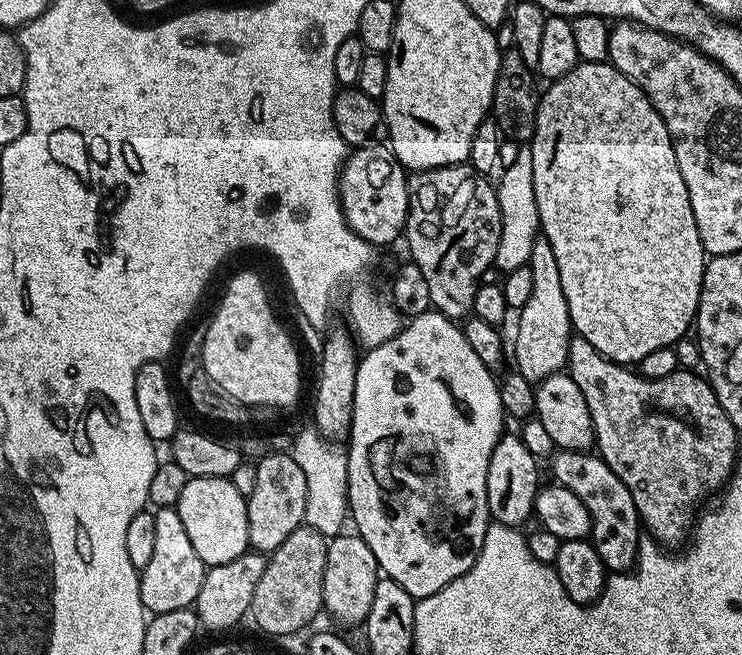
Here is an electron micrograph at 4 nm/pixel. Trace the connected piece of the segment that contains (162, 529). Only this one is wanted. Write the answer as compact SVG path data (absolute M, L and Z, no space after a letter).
M175 508L155 509L154 518L154 558L140 572L140 593L145 609L149 613L169 612L179 608L192 608L198 598L198 590L202 590L202 582L206 565L202 558L198 558L198 550L194 550L194 545L190 542L190 537L186 535L186 526L182 526L182 518L176 513Z

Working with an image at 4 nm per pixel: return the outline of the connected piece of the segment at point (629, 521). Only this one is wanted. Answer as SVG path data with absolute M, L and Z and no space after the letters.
M560 450L551 457L551 478L557 485L569 488L586 506L590 514L592 531L590 539L598 558L602 558L609 573L626 572L635 565L636 555L642 539L640 515L630 498L630 490L622 483L622 478L606 466L606 462L595 451L575 452Z

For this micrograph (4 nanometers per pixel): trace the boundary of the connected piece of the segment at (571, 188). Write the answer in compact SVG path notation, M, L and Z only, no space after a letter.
M581 62L574 70L570 70L570 74L551 81L547 87L540 92L536 129L530 141L534 162L534 202L538 202L540 230L550 242L554 259L558 261L558 275L562 278L562 291L566 294L566 306L570 310L575 335L586 338L586 342L590 342L594 350L598 350L615 364L636 366L642 358L646 358L646 354L654 354L654 350L675 345L675 340L682 339L690 332L700 308L706 253L702 238L698 238L698 222L694 222L694 210L690 210L690 194L686 190L686 182L682 182L682 170L678 170L666 122L660 117L658 110L654 110L644 91L611 62Z

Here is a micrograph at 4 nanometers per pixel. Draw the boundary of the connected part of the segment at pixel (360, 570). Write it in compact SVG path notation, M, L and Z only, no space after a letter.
M341 534L328 540L326 574L324 575L324 607L340 624L363 625L374 602L374 590L378 579L376 559L370 546L355 534Z

